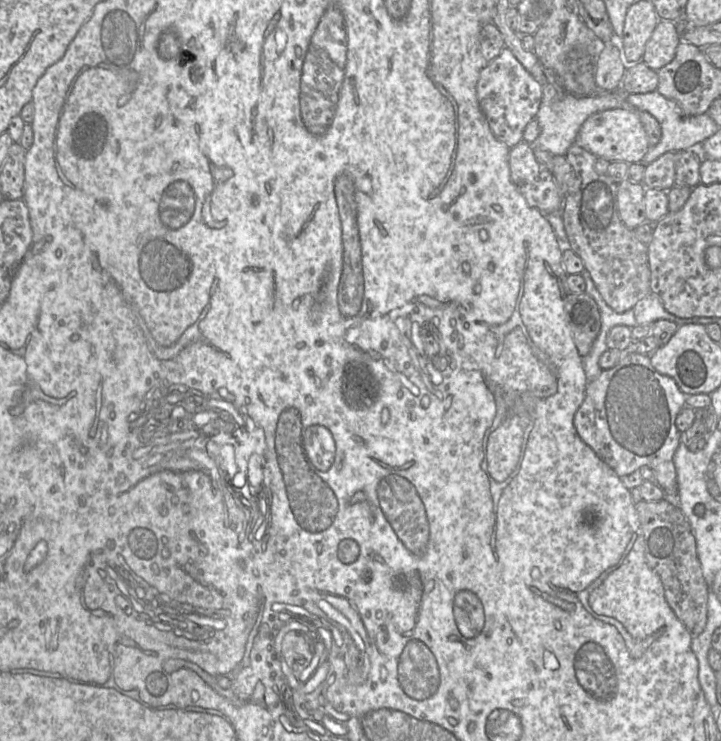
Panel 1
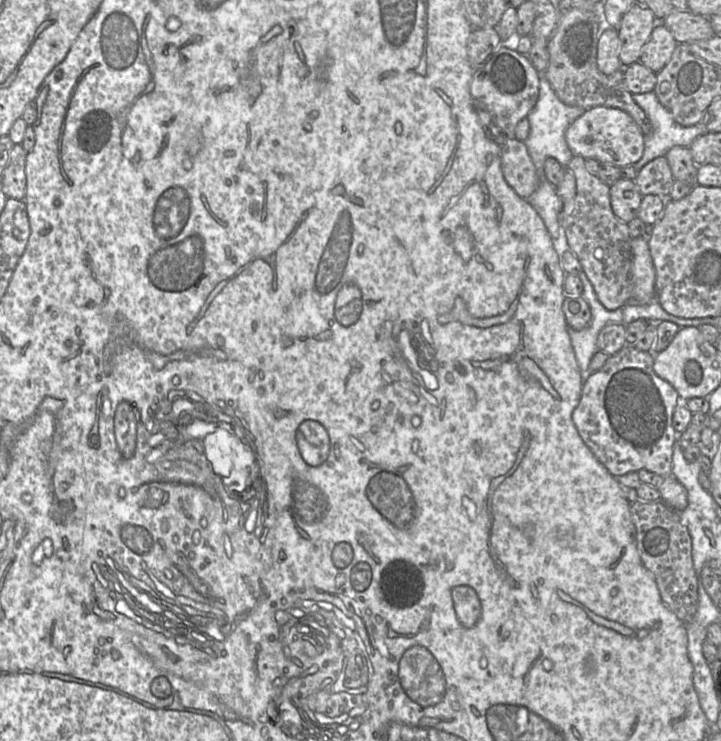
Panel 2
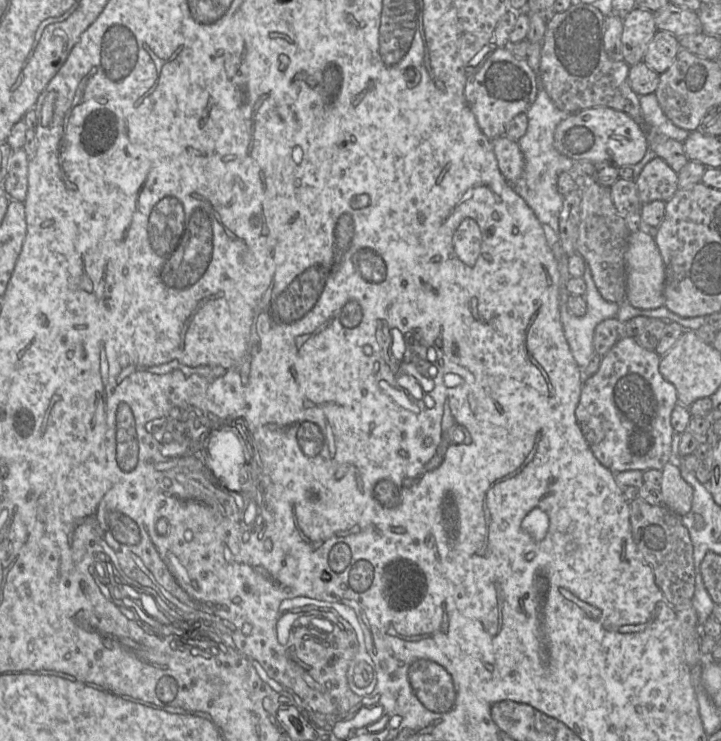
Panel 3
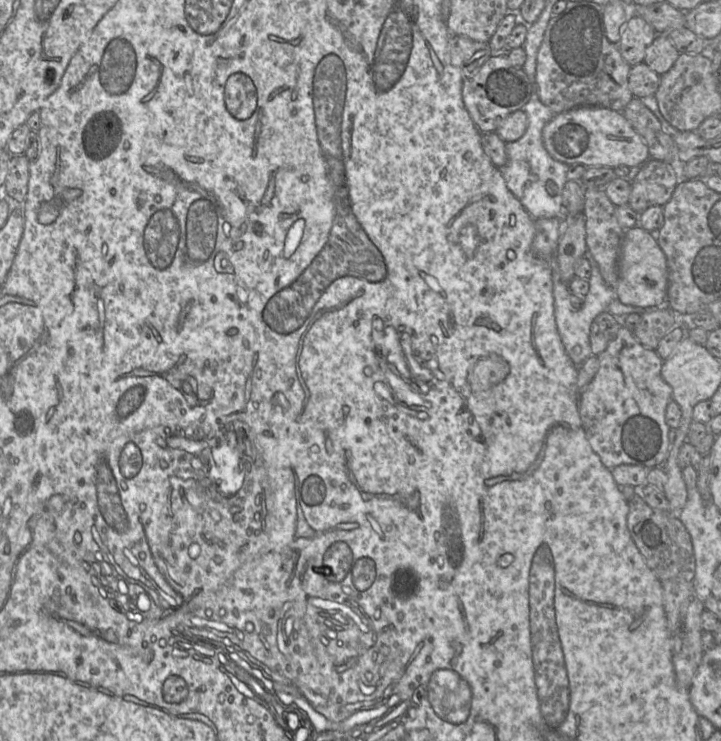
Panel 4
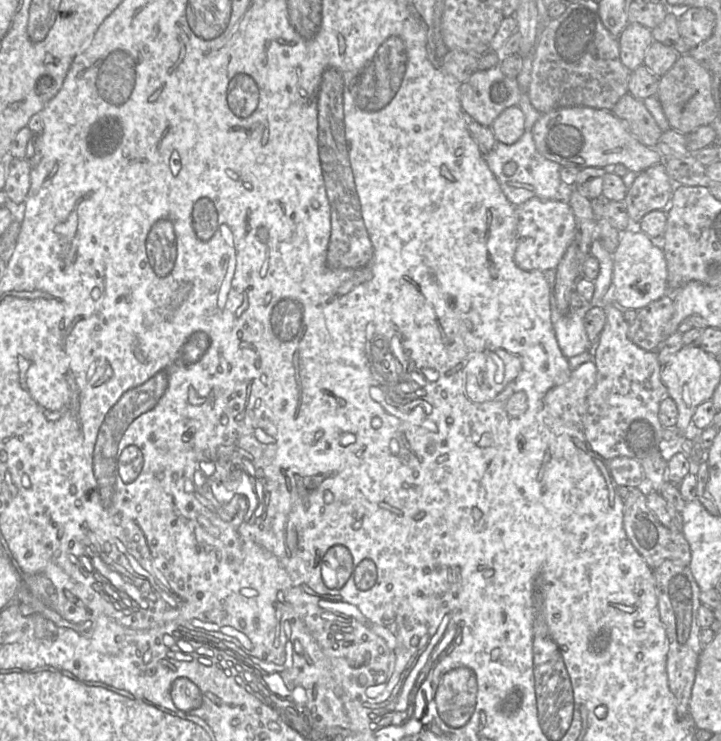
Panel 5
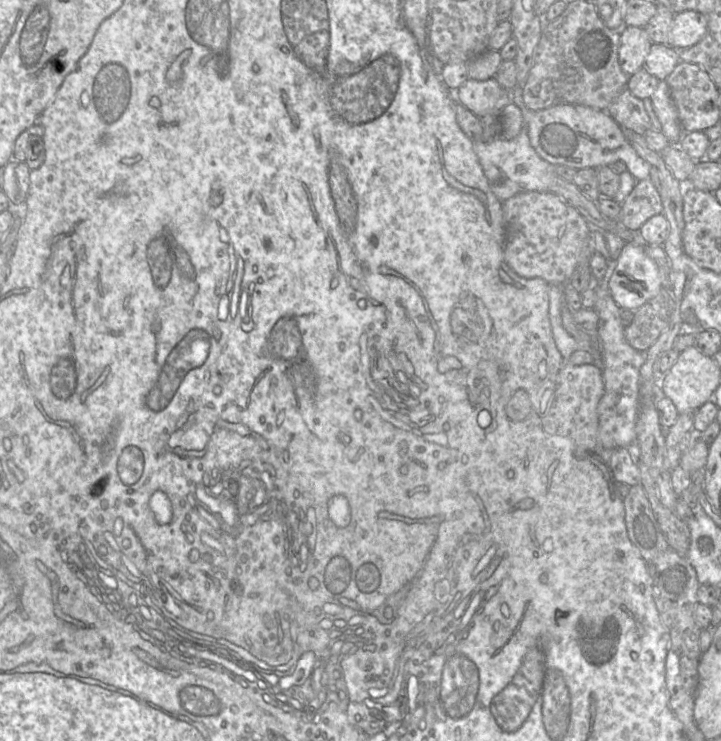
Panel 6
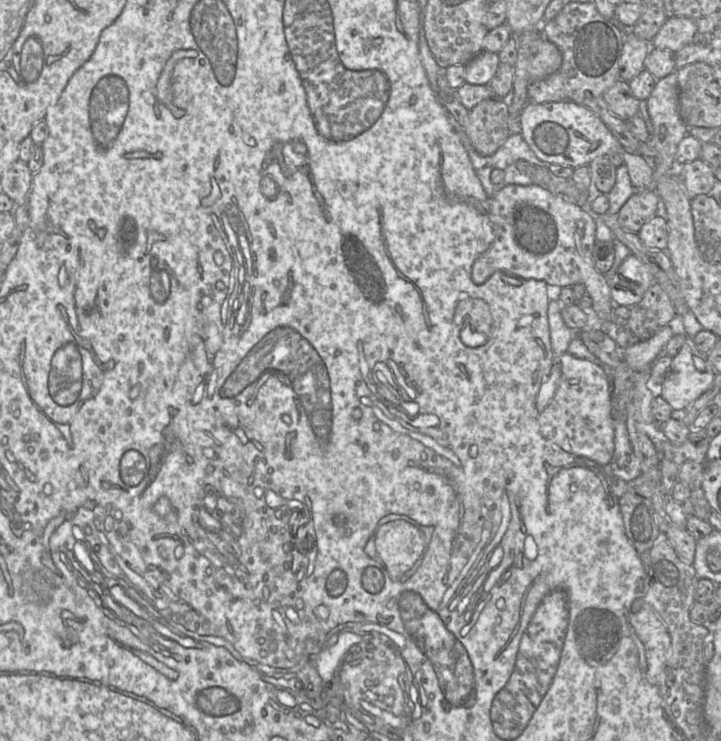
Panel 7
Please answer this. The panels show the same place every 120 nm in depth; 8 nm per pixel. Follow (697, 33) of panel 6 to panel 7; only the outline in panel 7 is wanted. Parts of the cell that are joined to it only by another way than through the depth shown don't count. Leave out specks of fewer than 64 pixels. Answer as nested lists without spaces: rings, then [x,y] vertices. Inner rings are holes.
[[[687,17],[667,18],[650,42],[652,48],[669,49],[678,52],[691,43],[697,31],[694,20]]]

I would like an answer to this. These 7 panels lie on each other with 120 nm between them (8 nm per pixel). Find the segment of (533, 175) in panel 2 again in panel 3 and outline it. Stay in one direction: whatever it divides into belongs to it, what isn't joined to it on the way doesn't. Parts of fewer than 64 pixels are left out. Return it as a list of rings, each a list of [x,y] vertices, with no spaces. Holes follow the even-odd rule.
[[[503,135],[492,140],[492,144],[502,175],[510,184],[515,184],[521,177],[525,166],[524,156],[518,142]]]

